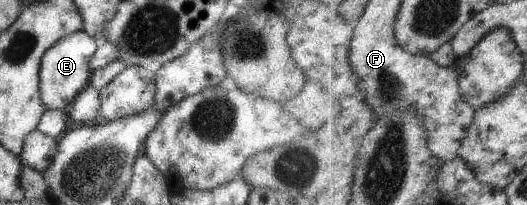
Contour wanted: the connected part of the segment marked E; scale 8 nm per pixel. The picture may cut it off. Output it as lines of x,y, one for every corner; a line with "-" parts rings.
81,30
61,37
45,50
40,58
38,89
41,102
47,109
66,111
75,95
89,84
91,72
88,62
96,48
93,37

